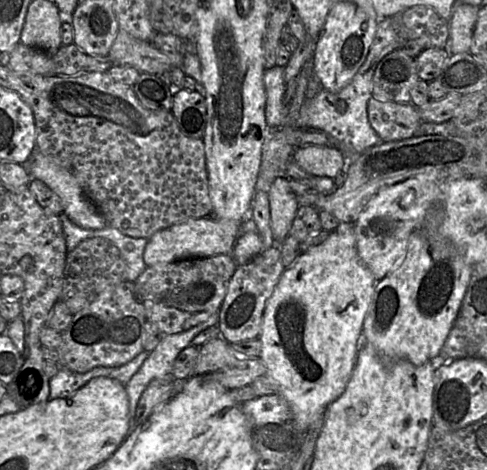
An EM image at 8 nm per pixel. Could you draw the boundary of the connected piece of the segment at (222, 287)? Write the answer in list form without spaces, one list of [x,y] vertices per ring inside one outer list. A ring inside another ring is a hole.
[[[231,254],[147,267],[134,282],[136,297],[145,308],[148,321],[155,323],[164,334],[179,333],[218,313],[236,269]]]

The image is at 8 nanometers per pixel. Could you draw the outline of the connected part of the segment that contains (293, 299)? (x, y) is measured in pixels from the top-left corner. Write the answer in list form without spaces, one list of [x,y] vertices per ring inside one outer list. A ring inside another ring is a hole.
[[[340,223],[324,242],[301,254],[291,267],[283,271],[273,294],[267,301],[262,319],[261,332],[259,334],[261,341],[260,359],[267,368],[266,375],[270,376],[277,383],[278,394],[289,404],[296,429],[302,434],[306,433],[318,420],[324,421],[328,407],[341,396],[352,377],[359,346],[363,337],[364,321],[373,299],[376,282],[373,273],[362,261],[358,253],[353,224]]]

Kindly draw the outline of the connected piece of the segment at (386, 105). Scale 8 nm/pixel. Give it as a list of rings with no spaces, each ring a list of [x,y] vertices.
[[[374,96],[368,102],[368,120],[383,142],[415,137],[423,123],[411,102],[394,103],[377,100]]]

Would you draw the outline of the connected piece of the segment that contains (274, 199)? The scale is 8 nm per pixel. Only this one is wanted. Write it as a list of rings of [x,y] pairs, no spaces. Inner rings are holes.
[[[282,176],[272,182],[268,198],[273,238],[275,244],[280,244],[288,236],[300,204],[296,193]]]

